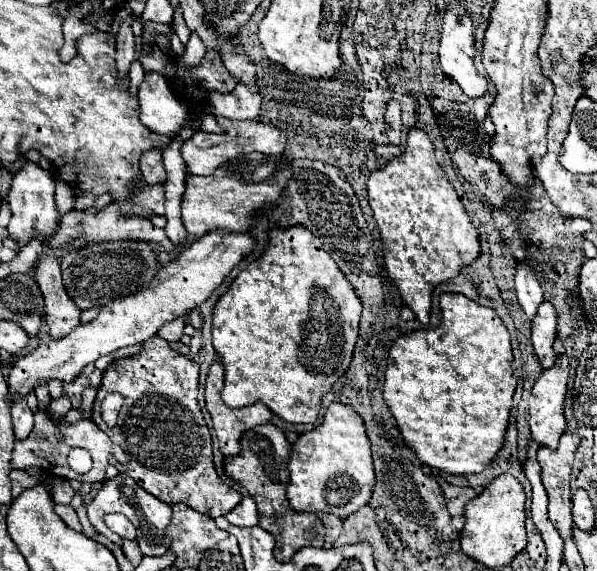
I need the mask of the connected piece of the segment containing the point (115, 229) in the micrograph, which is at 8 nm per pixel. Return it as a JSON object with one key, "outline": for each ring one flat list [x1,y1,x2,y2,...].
{"outline":[[110,204,110,206,108,206,106,210,102,210,102,212,96,212,94,208,88,208,88,210,84,210,84,212,76,212,76,210,68,212,68,214,58,222,58,232,56,232,56,236,54,236,50,242,46,242,46,244,48,244,48,248,62,248,64,244,72,242,74,236,80,236,80,234,84,234,88,240,94,240,94,242,98,242,98,240,146,240,146,242,158,242,158,244,162,244,162,246,166,248,168,254,174,252,174,244,164,236,164,230,154,228,152,222,150,222,150,220,144,220,144,218,128,218,128,220,124,220,124,218,116,212,116,204]]}

